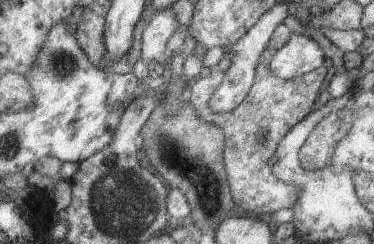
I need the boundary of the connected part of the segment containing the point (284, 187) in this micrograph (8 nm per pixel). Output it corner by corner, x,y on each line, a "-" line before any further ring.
267,49
261,55
261,63
257,67
257,81
241,105
241,109
235,109
231,113
217,115
211,111
211,95
215,91
215,73
223,73
229,69
229,53
225,53
225,59
213,67
213,77
209,79
197,79
193,81
195,87
191,85
191,101
199,109
199,119
211,125
217,125
225,133
225,147
223,147
223,161
227,167
227,177
231,183
233,199
235,203
251,213
261,213
261,215
275,215
285,209
295,209
297,201
301,199
303,191
297,191
293,183
281,181
273,173
273,161
275,155
279,153
279,145
283,145
283,139
301,123
305,121
319,95
327,89
327,81
331,79
331,69
321,67
301,79
293,81
283,81
277,79
271,73
271,49

